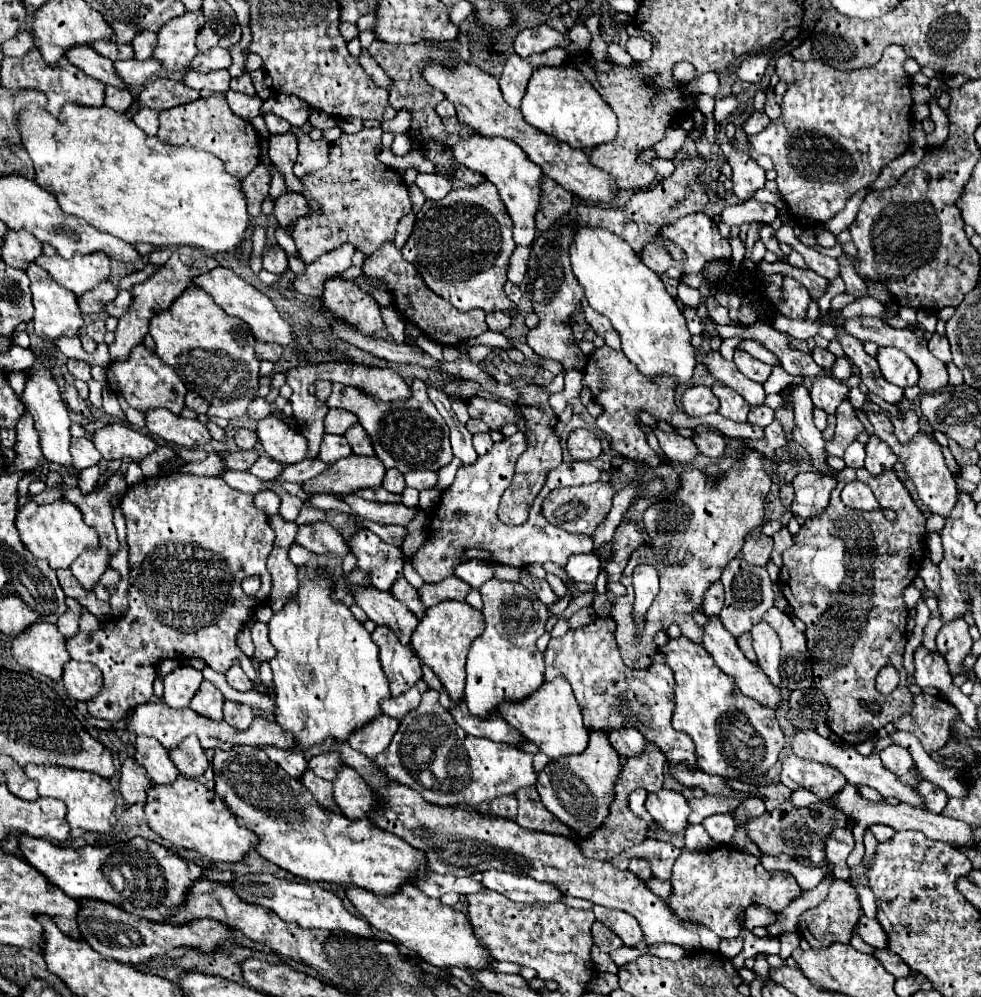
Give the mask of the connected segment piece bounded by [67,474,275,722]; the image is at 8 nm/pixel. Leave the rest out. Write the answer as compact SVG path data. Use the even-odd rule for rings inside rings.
M175 474L171 478L165 478L165 476L153 476L153 478L143 478L139 484L131 486L127 490L127 494L123 496L121 500L121 508L123 508L123 514L127 518L127 544L129 544L129 566L131 566L131 576L129 576L129 612L121 618L115 618L115 620L109 620L105 624L105 628L101 632L95 632L95 634L83 634L83 632L77 632L75 638L69 638L67 640L67 648L69 648L69 654L73 660L77 662L91 662L95 666L101 668L103 672L103 688L99 692L97 698L93 698L89 704L87 704L87 710L91 716L95 718L103 718L103 720L109 720L109 722L117 722L121 720L129 708L133 708L133 704L145 704L149 702L149 698L153 696L153 683L157 678L155 666L155 660L157 656L163 656L163 658L173 658L173 660L181 660L181 658L203 658L213 670L217 672L227 672L231 668L231 664L235 660L239 660L243 672L255 680L257 672L251 664L251 660L239 650L239 646L235 644L235 638L237 634L243 630L243 626L251 620L253 612L269 598L271 594L271 574L267 572L265 568L265 562L273 550L273 542L275 542L275 532L269 528L267 524L267 516L257 510L253 506L253 496L251 494L243 494L243 492L235 492L233 488L229 488L223 480L217 480L217 478L201 478L201 476L191 476L191 474ZM253 574L259 574L261 576L261 590L259 590L259 596L245 596L245 592L241 590L241 582L243 578L247 576L253 576Z

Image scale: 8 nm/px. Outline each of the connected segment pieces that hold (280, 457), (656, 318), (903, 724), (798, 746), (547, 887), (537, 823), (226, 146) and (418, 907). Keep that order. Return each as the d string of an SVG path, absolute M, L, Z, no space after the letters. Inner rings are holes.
M275 416L257 422L257 436L267 456L281 464L295 464L307 458L307 440Z
M579 228L571 246L571 268L585 288L591 308L611 320L621 336L623 354L645 378L655 382L667 374L675 378L677 386L691 380L697 350L691 344L685 316L667 294L661 278L641 262L625 240L609 230Z
M915 694L913 700L913 710L895 720L895 728L915 734L929 754L941 750L953 738L951 724L959 718L957 708L941 696Z
M797 730L797 740L791 742L791 748L793 748L793 754L799 756L799 758L813 760L813 762L819 762L819 764L827 764L827 766L839 770L847 778L847 782L853 784L853 786L859 786L859 784L871 786L871 788L879 790L879 794L883 798L893 796L893 798L897 798L897 800L901 800L905 804L911 804L911 806L917 806L917 808L925 808L923 802L921 802L921 796L917 796L917 792L913 792L911 786L901 784L901 780L893 772L883 768L879 756L861 756L855 750L853 744L841 744L839 746L839 744L831 742L829 738L821 736L817 730Z
M483 872L483 884L521 904L553 904L563 900L563 892L549 882L529 880L529 876L509 876L507 872Z
M525 788L525 792L517 792L517 824L527 828L527 830L537 830L537 832L549 832L549 834L561 834L573 838L573 834L561 824L539 800L539 794L535 788Z
M215 92L209 98L199 98L189 104L181 104L175 108L169 108L159 114L159 132L157 138L165 144L173 146L195 146L201 148L225 162L225 170L229 170L237 178L245 178L253 172L253 168L259 162L259 134L251 126L251 122L243 120L241 116L233 114L233 110L227 104L225 94Z
M413 886L405 888L401 896L373 896L373 892L365 892L363 888L347 888L347 896L371 926L387 932L397 942L437 968L449 970L451 966L459 966L481 972L491 970L491 962L495 962L489 948L485 948L475 936L473 924L465 912L443 906L437 898L429 898L423 892L417 892Z

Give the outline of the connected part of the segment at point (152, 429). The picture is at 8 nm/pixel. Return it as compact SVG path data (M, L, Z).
M165 408L147 410L145 428L149 434L179 448L201 448L211 440L205 424L201 424L199 420L181 418Z

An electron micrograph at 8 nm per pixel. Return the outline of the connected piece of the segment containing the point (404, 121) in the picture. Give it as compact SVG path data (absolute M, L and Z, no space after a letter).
M399 110L393 122L381 122L383 132L391 134L406 133L411 126L411 112L409 110Z

